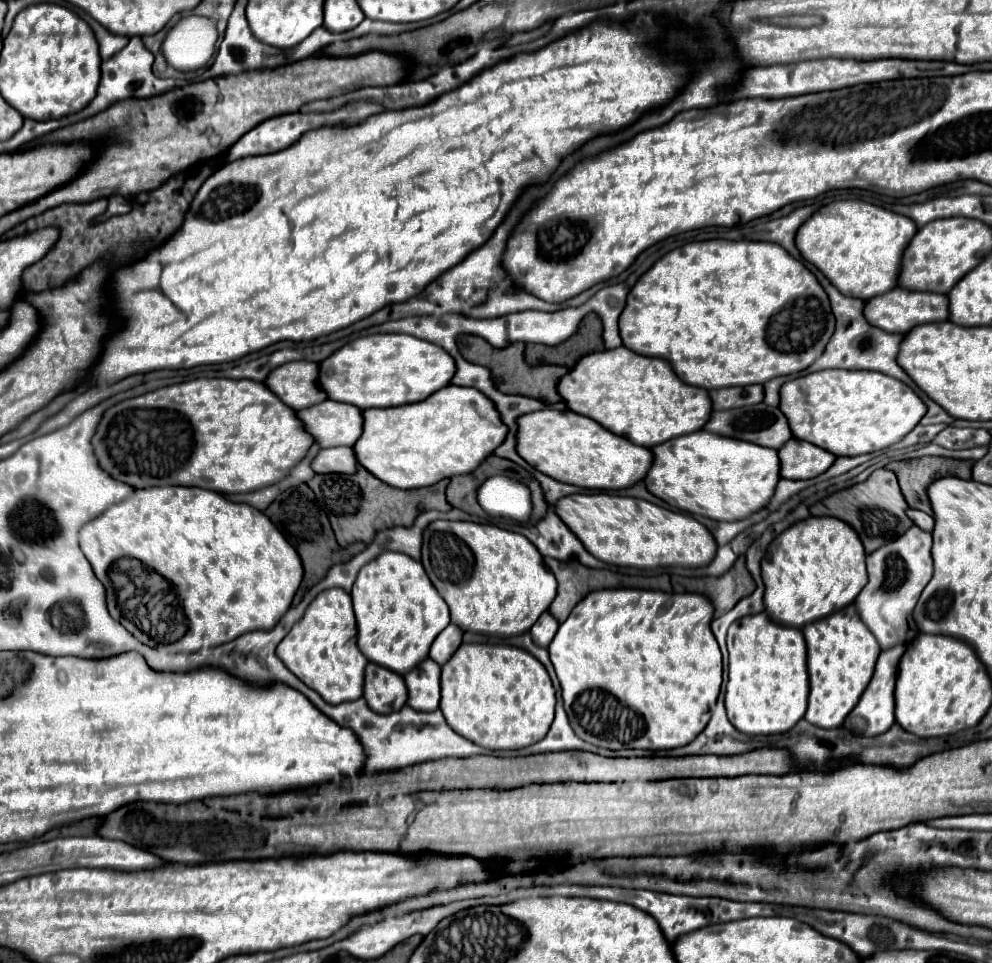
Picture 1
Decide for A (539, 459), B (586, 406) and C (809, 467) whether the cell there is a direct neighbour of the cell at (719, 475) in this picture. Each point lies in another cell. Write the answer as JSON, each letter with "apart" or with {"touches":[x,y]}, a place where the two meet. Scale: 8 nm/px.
{"A":{"touches":[649,465]},"B":{"touches":[675,437]},"C":{"touches":[778,463]}}

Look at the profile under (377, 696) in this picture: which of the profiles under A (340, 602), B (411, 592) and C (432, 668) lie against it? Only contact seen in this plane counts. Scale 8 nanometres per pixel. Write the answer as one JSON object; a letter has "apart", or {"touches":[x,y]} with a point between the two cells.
{"A":{"touches":[364,679]},"B":{"touches":[386,668]},"C":{"touches":[406,689]}}

